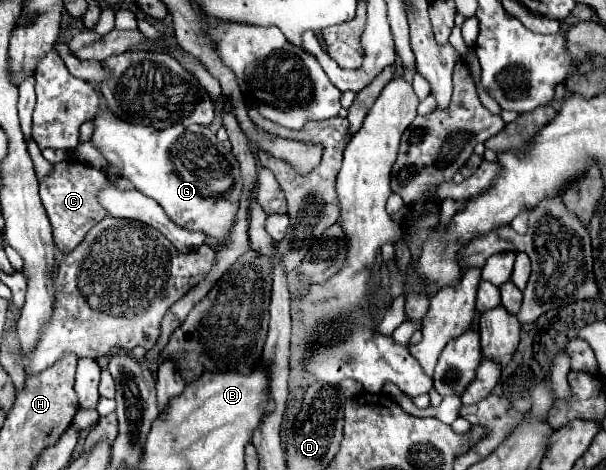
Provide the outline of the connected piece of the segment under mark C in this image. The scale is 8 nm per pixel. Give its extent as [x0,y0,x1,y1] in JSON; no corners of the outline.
[39,161,109,253]

